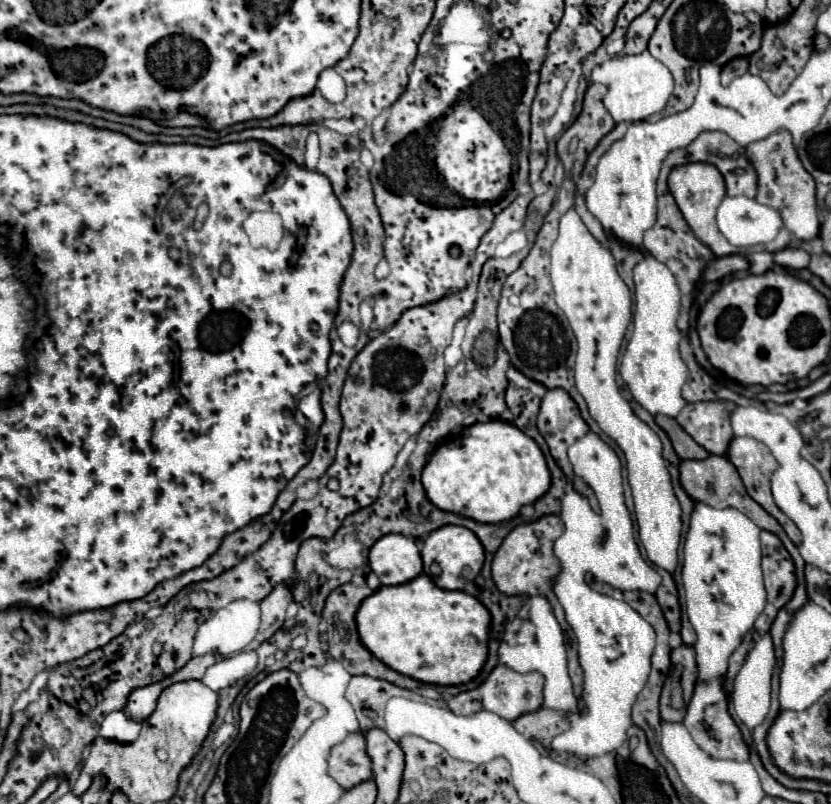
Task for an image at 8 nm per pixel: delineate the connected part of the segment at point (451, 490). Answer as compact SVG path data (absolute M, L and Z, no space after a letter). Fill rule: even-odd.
M490 420L468 426L458 438L438 446L422 470L422 484L430 502L436 504L440 510L456 512L476 522L500 524L514 518L522 506L534 504L540 496L546 494L546 490L550 488L550 470L546 466L542 450L530 436L520 432L520 428L510 422Z

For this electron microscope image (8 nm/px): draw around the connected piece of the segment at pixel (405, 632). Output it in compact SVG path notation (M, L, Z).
M426 574L400 586L380 586L356 614L362 644L392 670L426 684L466 684L488 658L490 612L478 598L442 590Z

